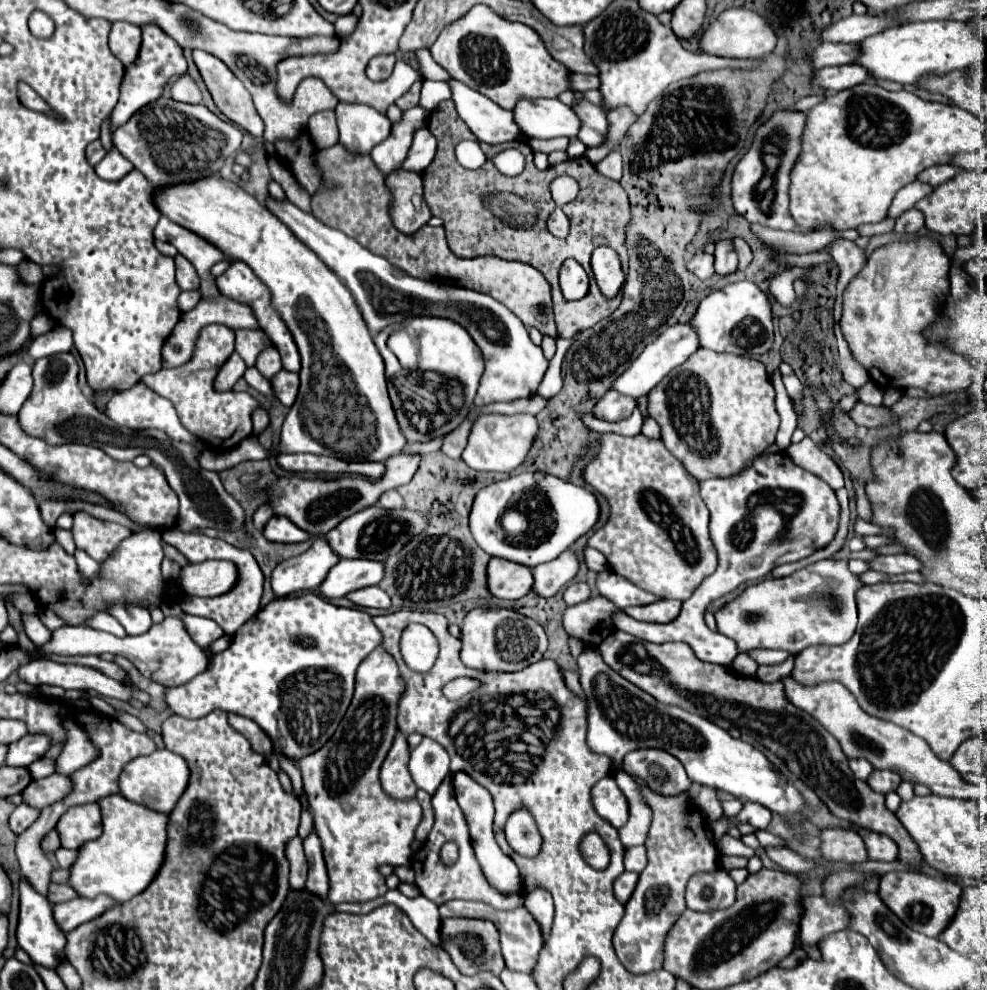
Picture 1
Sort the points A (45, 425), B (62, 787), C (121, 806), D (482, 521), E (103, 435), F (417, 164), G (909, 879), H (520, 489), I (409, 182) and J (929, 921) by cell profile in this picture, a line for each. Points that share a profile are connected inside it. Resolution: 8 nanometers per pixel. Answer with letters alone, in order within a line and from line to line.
A E
B
C
D H
F
G J
I

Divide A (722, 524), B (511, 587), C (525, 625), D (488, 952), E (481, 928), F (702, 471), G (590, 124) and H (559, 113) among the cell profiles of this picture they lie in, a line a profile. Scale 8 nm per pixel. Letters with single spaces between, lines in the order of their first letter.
A
B
C
D E
F
G
H

